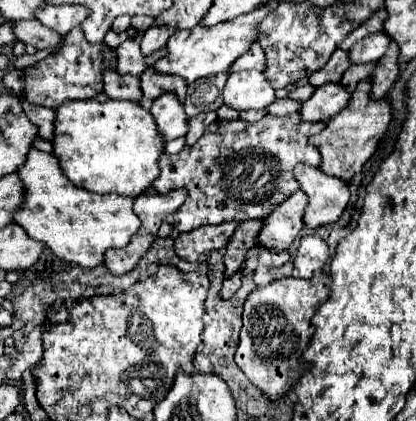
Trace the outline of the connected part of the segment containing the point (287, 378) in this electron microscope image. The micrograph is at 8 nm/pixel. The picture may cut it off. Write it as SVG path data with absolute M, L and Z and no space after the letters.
M316 271L312 279L282 277L266 287L256 287L244 303L244 327L236 351L236 365L244 371L252 385L276 405L304 375L302 353L314 335L312 317L318 307L330 297L330 275Z

